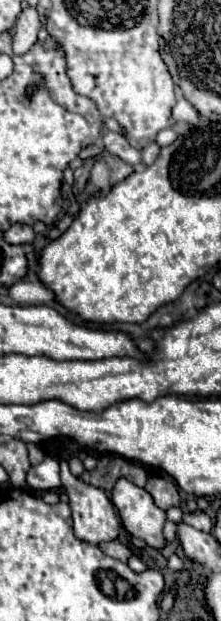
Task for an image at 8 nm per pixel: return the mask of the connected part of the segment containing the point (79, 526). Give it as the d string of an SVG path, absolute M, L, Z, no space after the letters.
M61 459L61 483L69 495L69 505L73 509L73 531L75 537L89 543L89 545L99 545L105 541L117 539L121 531L121 517L117 515L117 509L113 507L111 499L103 493L103 489L97 489L93 485L83 483L81 479L73 477L69 471L69 461Z

